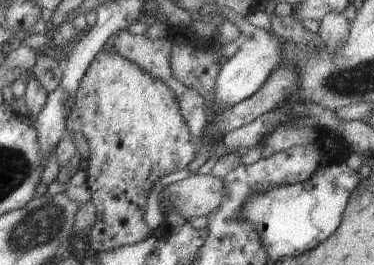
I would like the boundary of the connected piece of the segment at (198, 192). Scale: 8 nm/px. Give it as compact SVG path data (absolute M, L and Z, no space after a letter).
M193 174L186 179L165 186L159 193L157 200L163 211L167 212L166 207L171 204L181 218L189 220L213 213L219 207L225 190L224 181L220 177L215 177L213 174Z

